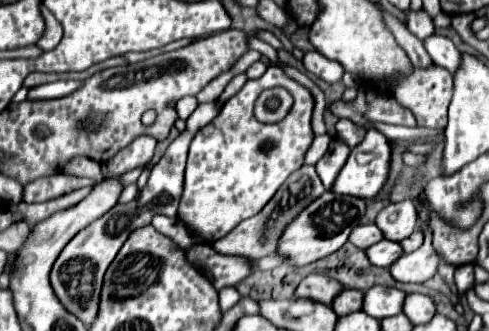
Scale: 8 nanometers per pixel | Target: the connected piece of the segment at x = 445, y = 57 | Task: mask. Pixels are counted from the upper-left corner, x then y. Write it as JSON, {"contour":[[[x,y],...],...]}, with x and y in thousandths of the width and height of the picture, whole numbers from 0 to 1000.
{"contour":[[[883,103],[867,121],[867,145],[871,145],[871,157],[879,163],[879,175],[888,181],[892,199],[904,199],[924,224],[945,193],[945,163],[937,157],[937,145],[924,133],[920,115],[908,115],[900,103]]]}

